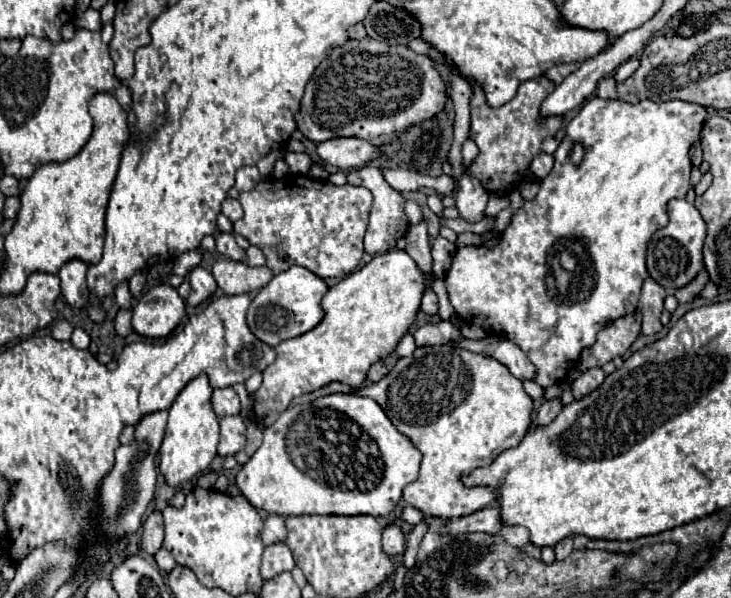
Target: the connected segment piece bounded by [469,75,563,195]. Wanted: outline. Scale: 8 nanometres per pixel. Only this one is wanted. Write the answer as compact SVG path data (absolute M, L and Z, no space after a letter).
M543 75L539 79L529 79L519 85L517 95L509 103L505 103L497 109L487 105L483 91L479 87L473 91L471 135L469 137L479 147L479 157L469 167L469 173L475 175L489 193L507 195L507 191L515 183L527 179L529 163L535 155L541 153L543 139L553 137L561 129L561 125L563 125L561 117L549 117L549 119L539 117L539 105L553 89L555 89L555 85Z

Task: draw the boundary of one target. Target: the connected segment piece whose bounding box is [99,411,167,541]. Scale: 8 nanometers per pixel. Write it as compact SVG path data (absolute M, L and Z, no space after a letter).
M157 411L151 415L145 415L141 423L135 427L135 443L129 447L119 447L115 451L115 465L105 475L105 479L99 485L101 493L101 529L121 541L127 533L133 533L141 525L141 517L147 509L147 505L153 499L153 489L157 481L157 469L155 469L155 457L159 453L163 435L167 427L167 413Z

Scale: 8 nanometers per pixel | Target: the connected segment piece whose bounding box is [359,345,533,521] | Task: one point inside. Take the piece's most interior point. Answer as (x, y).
(461, 410)

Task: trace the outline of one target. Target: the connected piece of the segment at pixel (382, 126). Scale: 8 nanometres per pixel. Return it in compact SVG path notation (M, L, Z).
M369 37L349 39L315 69L295 121L303 137L315 143L335 137L361 137L381 147L399 137L409 125L433 117L445 101L443 81L427 55Z

